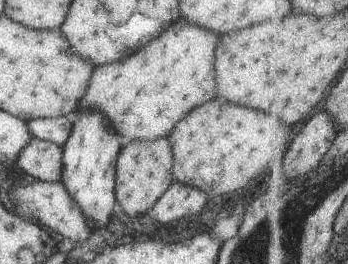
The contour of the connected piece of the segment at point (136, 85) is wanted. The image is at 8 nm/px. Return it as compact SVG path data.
M179 19L133 55L109 65L94 67L87 89L72 113L100 111L108 119L112 130L118 133L121 147L133 140L165 137L181 115L215 97L215 45L215 33Z

